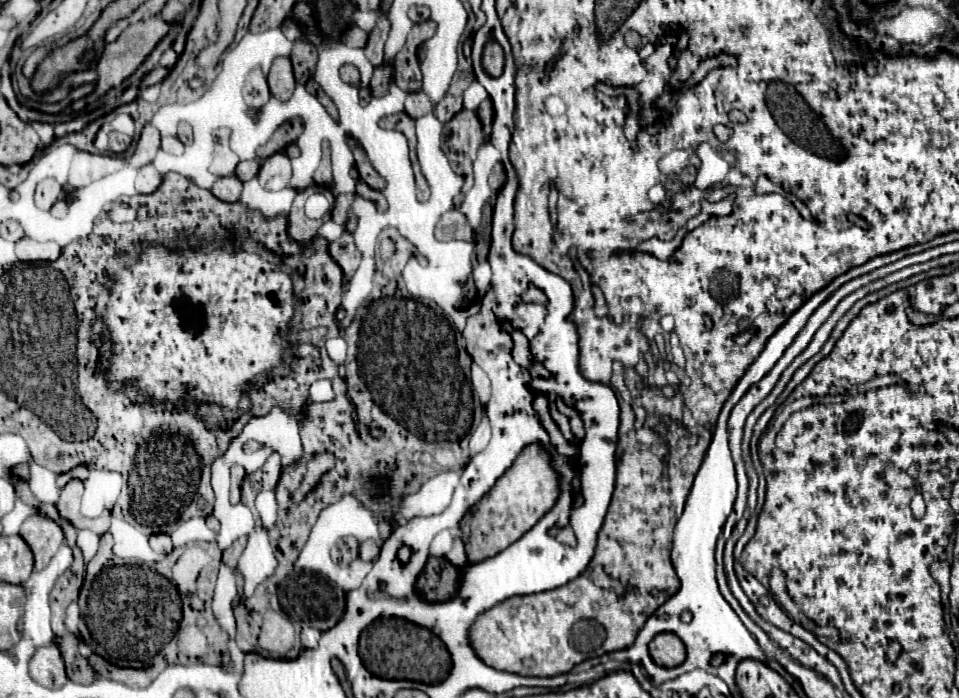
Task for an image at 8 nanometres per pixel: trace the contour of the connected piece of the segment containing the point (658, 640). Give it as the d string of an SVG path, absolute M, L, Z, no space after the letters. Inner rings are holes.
M660 632L650 642L650 656L658 666L674 668L686 660L686 646L676 634Z

